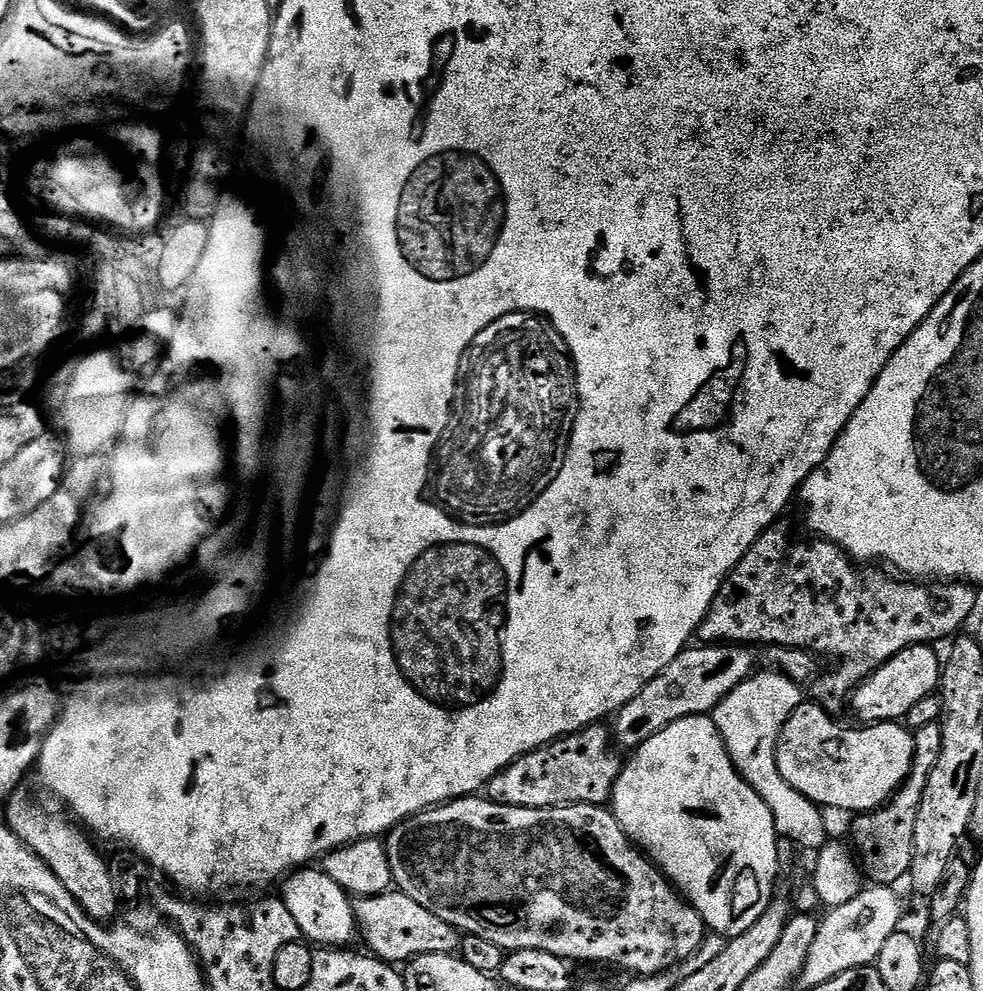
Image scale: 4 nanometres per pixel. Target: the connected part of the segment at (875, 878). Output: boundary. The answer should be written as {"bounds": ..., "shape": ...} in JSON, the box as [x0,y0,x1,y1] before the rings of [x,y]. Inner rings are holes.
{"bounds":[851,723,942,886],"shape":[[[939,723],[922,726],[914,732],[914,758],[912,769],[904,785],[883,804],[872,812],[862,812],[852,824],[851,847],[858,857],[863,875],[876,886],[896,886],[899,880],[909,875],[914,862],[914,830],[918,823],[918,806],[922,806],[922,794],[926,794],[926,782],[938,758],[942,755],[942,730]],[[872,879],[872,880],[870,880]]]}

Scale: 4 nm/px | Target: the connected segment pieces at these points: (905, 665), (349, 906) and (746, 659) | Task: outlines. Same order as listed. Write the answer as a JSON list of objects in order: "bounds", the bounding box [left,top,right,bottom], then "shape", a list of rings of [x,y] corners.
[{"bounds":[850,643,942,726],"shape":[[[931,643],[910,645],[867,677],[850,696],[850,704],[852,700],[852,708],[860,719],[857,721],[868,726],[903,721],[918,702],[933,695],[942,679],[942,656],[932,648],[935,647]]]},{"bounds":[282,868,357,950],"shape":[[[308,868],[291,875],[282,893],[286,910],[298,922],[298,930],[302,930],[304,940],[313,945],[329,950],[344,950],[349,947],[352,939],[357,939],[356,910],[348,893],[327,876],[324,871]]]},{"bounds":[614,646,757,750],"shape":[[[689,646],[662,674],[655,676],[630,703],[616,713],[614,740],[621,749],[635,750],[666,726],[691,716],[707,716],[729,696],[743,680],[757,671],[756,656],[748,646]]]}]

